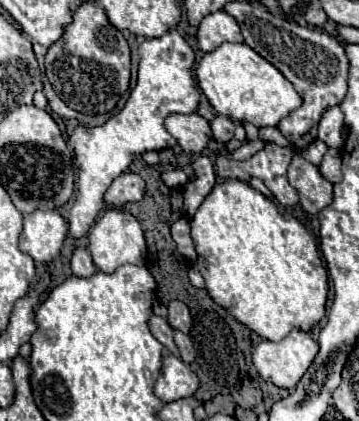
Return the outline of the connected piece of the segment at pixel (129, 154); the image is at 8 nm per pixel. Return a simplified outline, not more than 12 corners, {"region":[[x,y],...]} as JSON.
{"region":[[176,29],[142,41],[126,107],[68,139],[80,239],[136,155],[176,145],[170,113],[194,113],[194,51]]}

